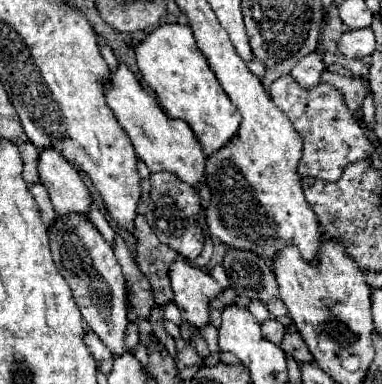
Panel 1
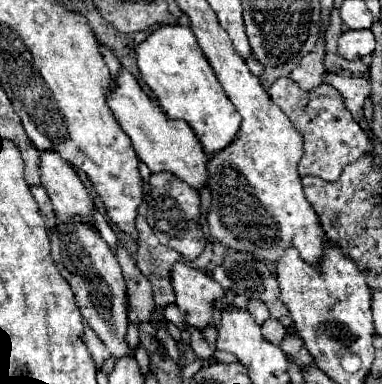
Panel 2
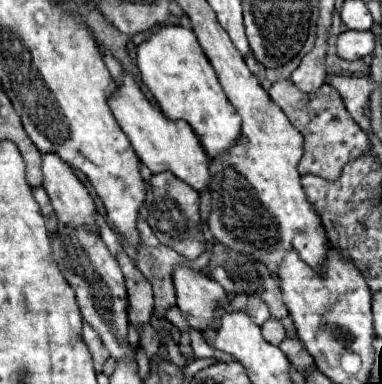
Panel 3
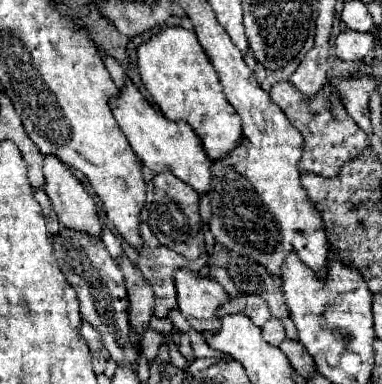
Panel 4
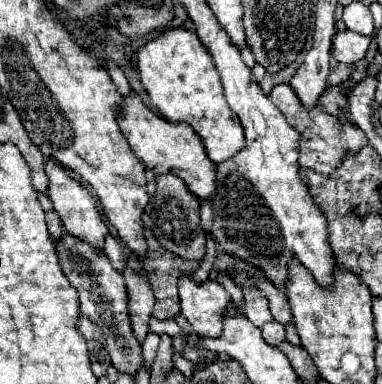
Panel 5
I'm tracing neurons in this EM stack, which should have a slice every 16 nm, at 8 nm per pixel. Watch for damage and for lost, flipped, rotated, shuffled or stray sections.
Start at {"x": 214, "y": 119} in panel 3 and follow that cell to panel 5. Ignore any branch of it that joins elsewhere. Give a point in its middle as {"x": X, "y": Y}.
{"x": 183, "y": 84}

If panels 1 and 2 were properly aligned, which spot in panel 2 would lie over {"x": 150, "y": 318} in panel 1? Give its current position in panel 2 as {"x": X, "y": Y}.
{"x": 150, "y": 318}

